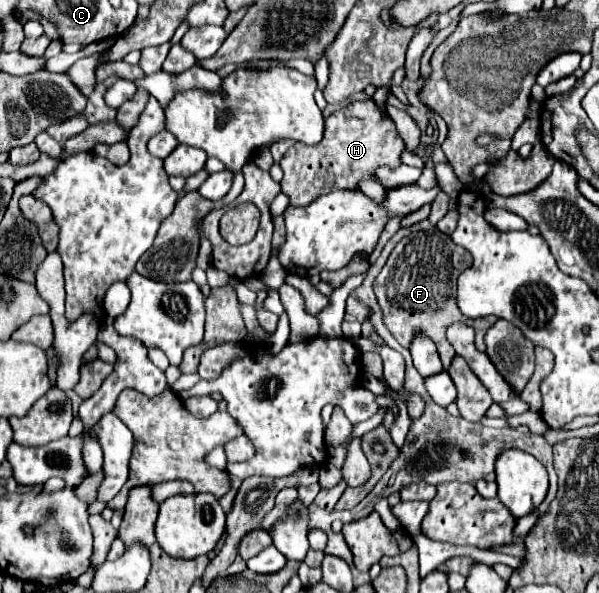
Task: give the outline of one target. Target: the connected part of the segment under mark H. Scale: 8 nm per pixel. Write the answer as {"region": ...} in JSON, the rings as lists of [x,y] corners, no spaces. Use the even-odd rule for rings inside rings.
{"region":[[[372,99],[354,101],[326,119],[326,131],[318,145],[294,143],[280,165],[284,171],[282,191],[290,197],[290,205],[308,205],[316,197],[334,189],[356,189],[360,179],[372,179],[372,171],[380,165],[398,167],[404,141],[392,119],[382,117]]]}

